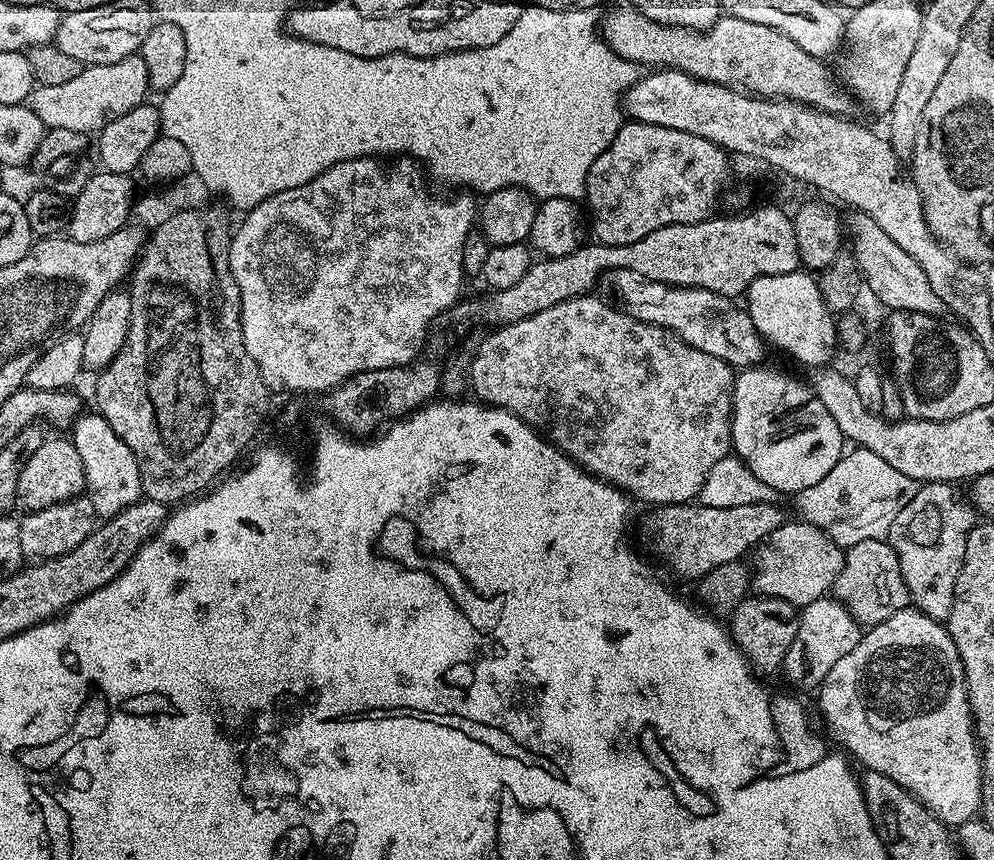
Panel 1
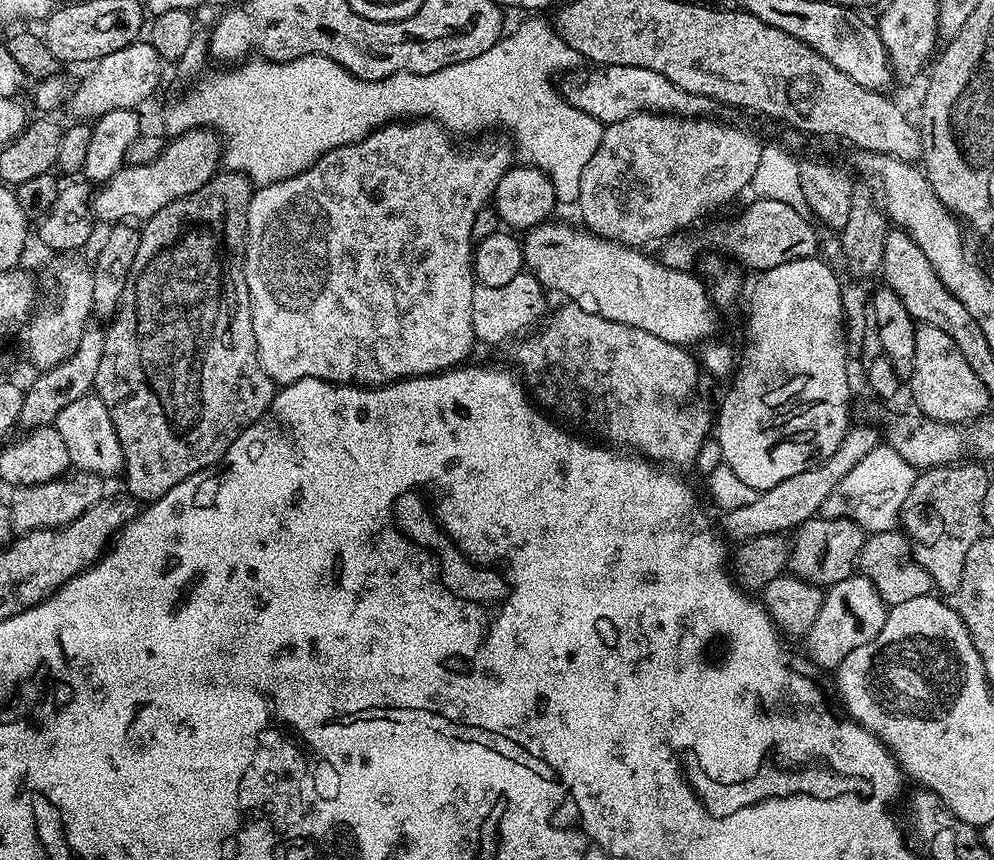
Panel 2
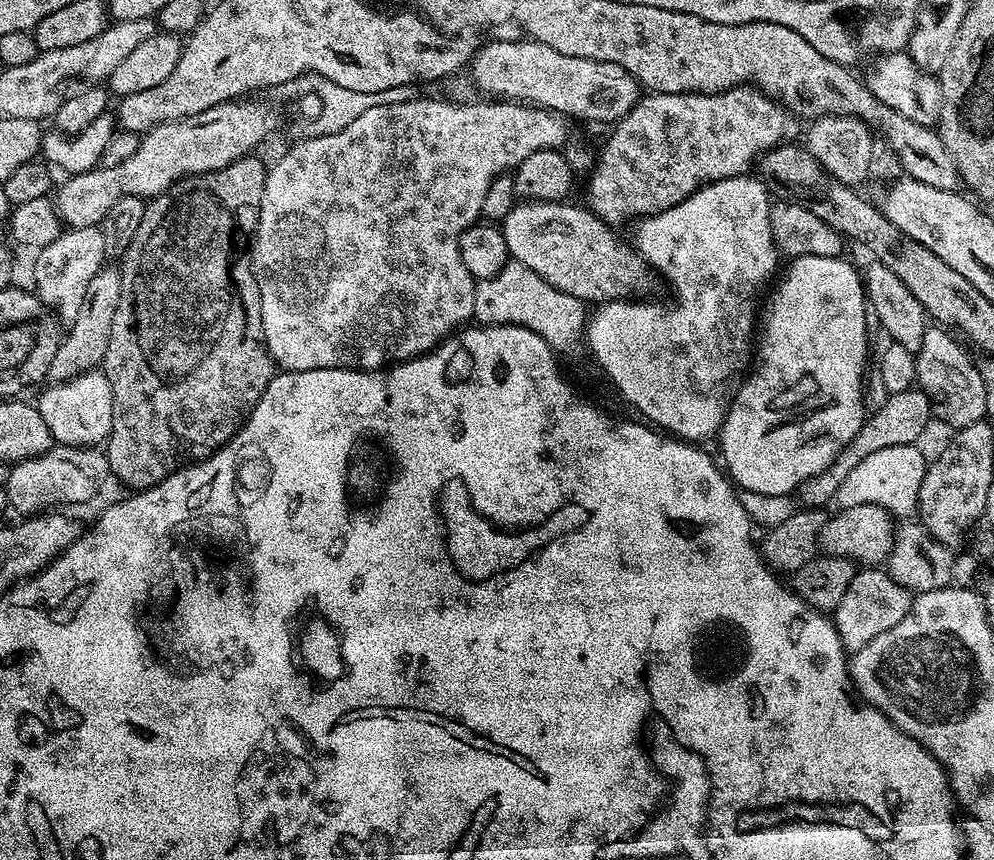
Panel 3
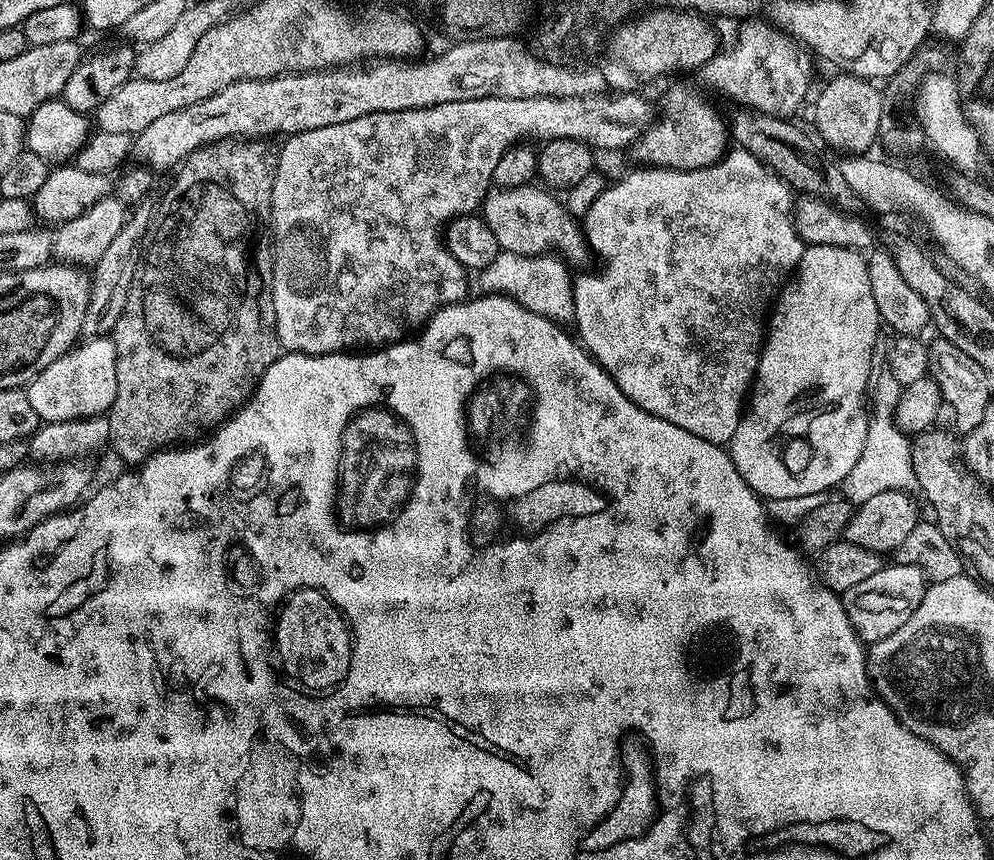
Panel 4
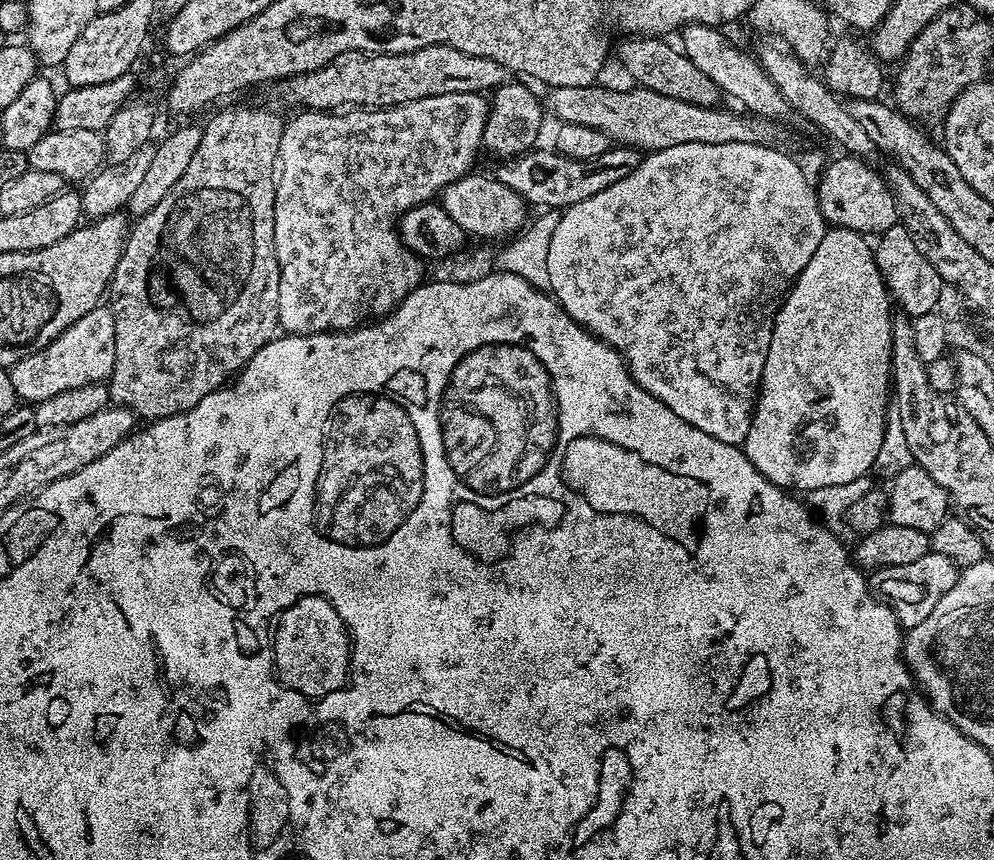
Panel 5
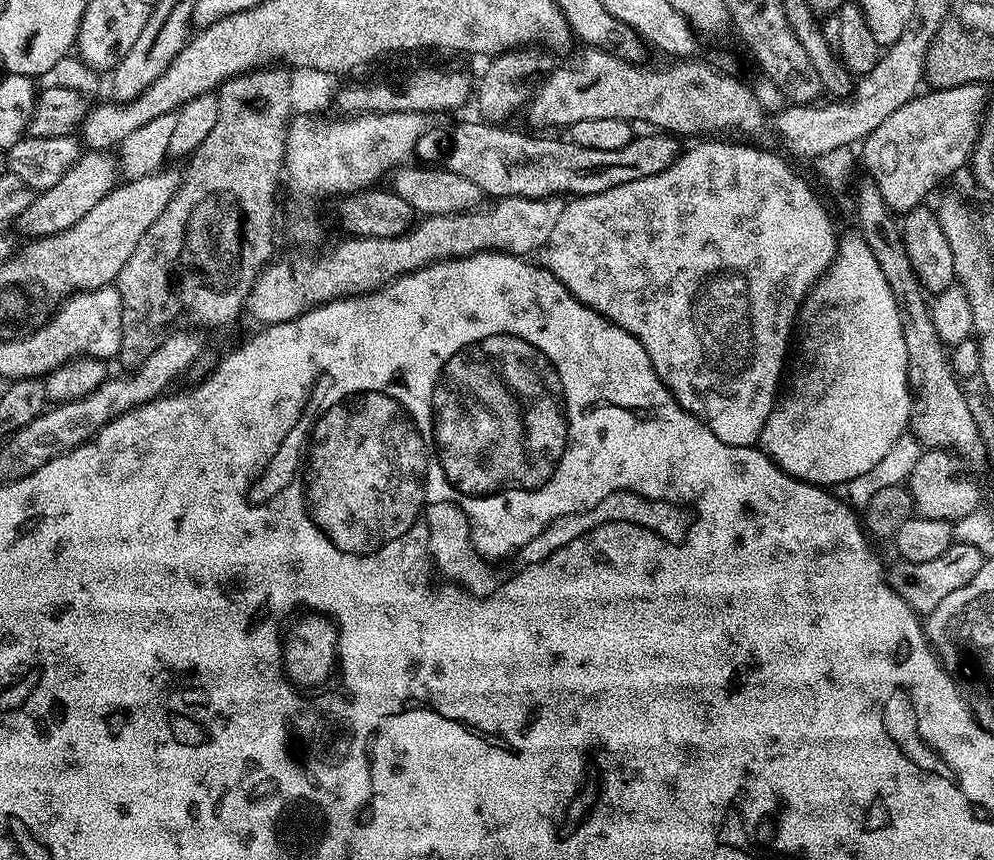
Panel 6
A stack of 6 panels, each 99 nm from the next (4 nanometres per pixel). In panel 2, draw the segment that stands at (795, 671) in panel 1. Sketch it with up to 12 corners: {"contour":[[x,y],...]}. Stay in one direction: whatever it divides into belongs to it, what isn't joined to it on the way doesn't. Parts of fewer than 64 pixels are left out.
{"contour":[[862,574],[831,585],[806,643],[835,670],[882,630],[889,605]]}

